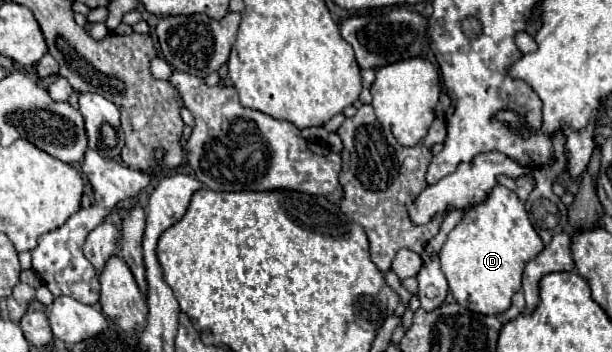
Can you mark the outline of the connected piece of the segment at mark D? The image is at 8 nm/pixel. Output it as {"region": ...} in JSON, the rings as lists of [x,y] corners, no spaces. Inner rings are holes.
{"region":[[[496,185],[488,197],[472,205],[450,231],[440,251],[440,263],[450,291],[462,307],[482,315],[500,315],[510,307],[512,295],[522,289],[522,271],[526,263],[542,249],[544,243],[534,231],[524,203],[514,191]]]}

